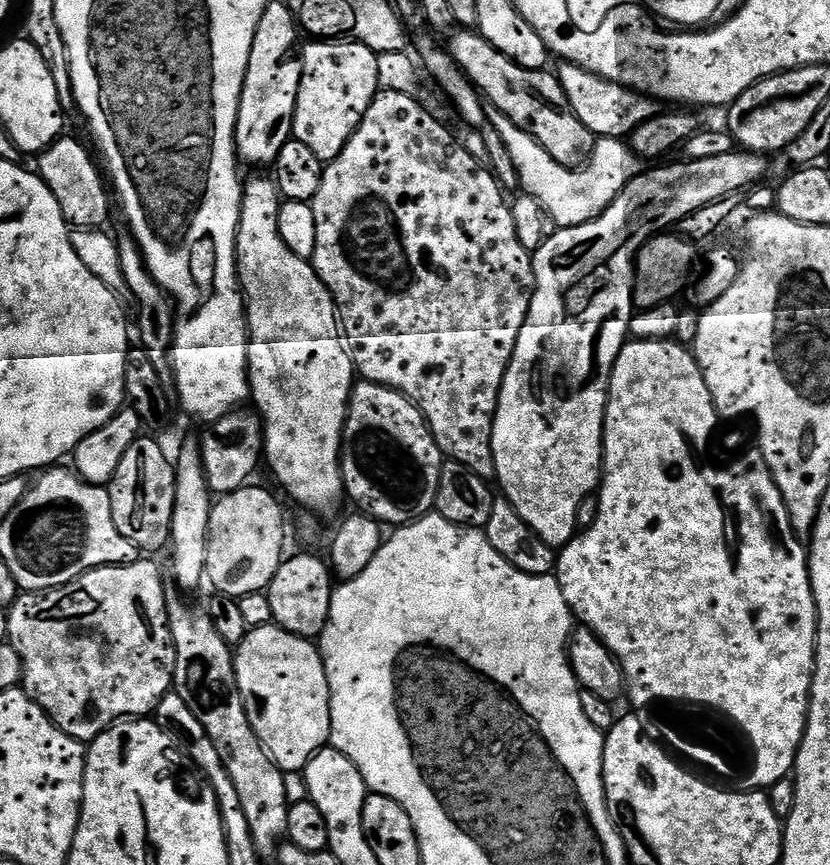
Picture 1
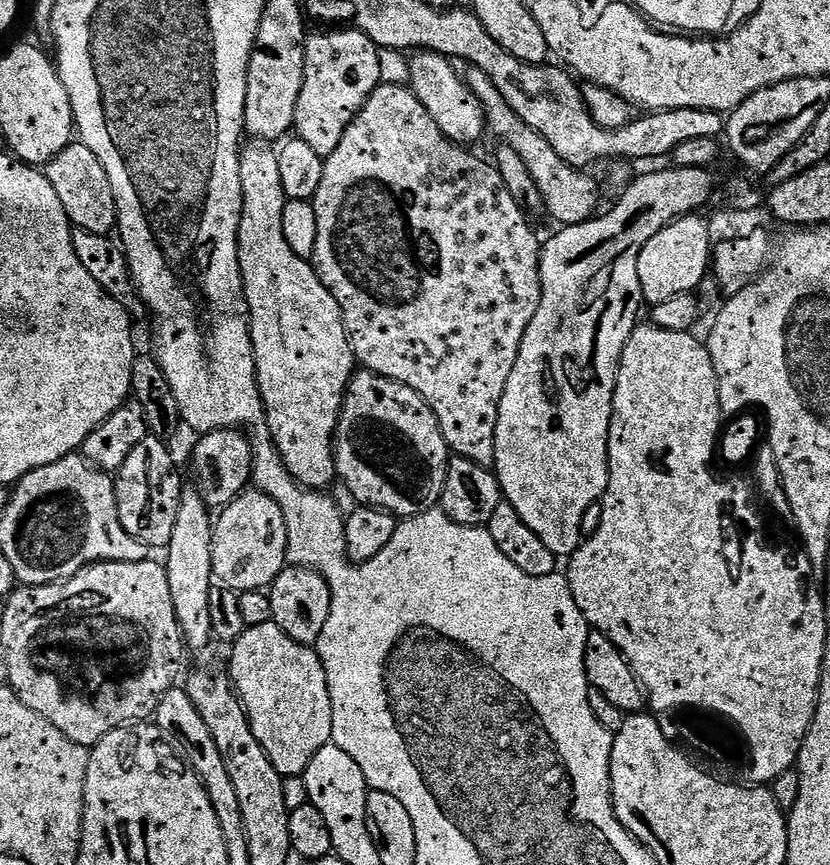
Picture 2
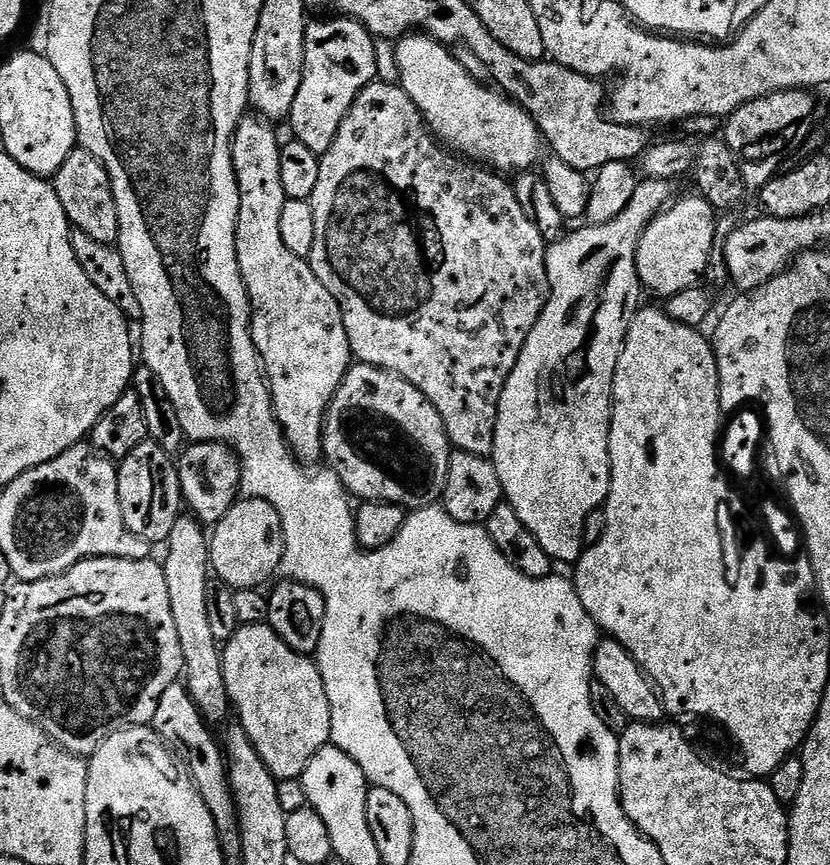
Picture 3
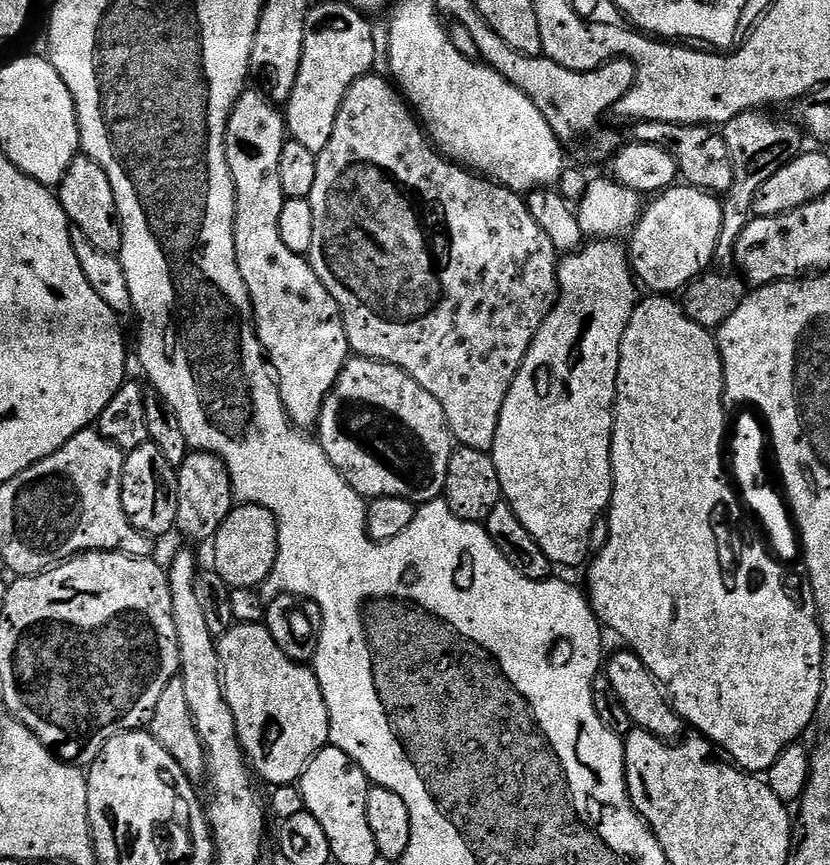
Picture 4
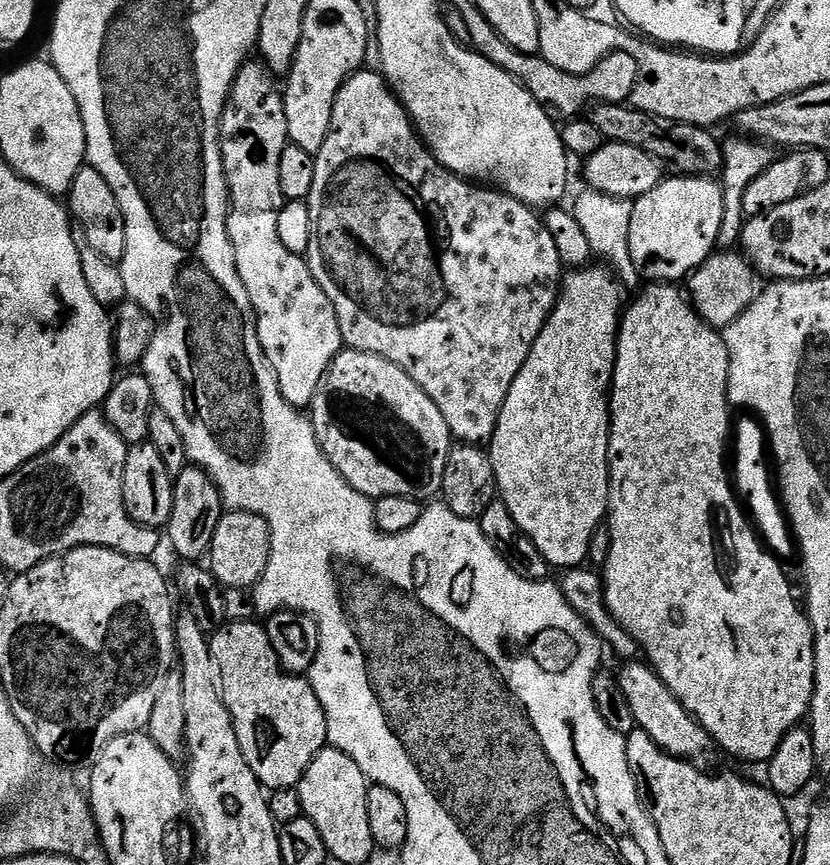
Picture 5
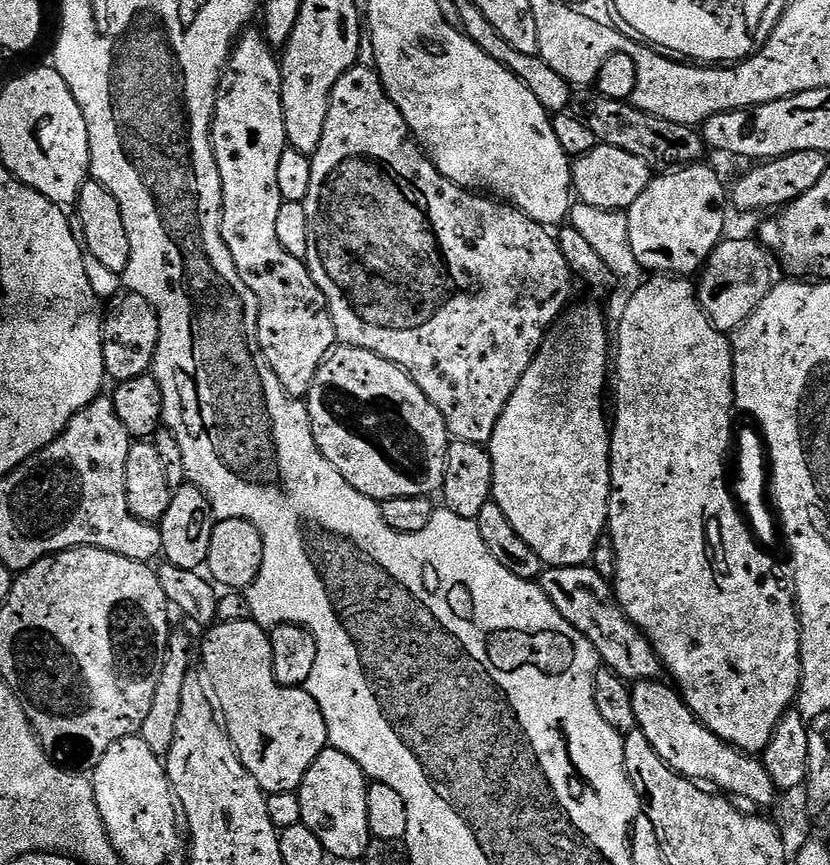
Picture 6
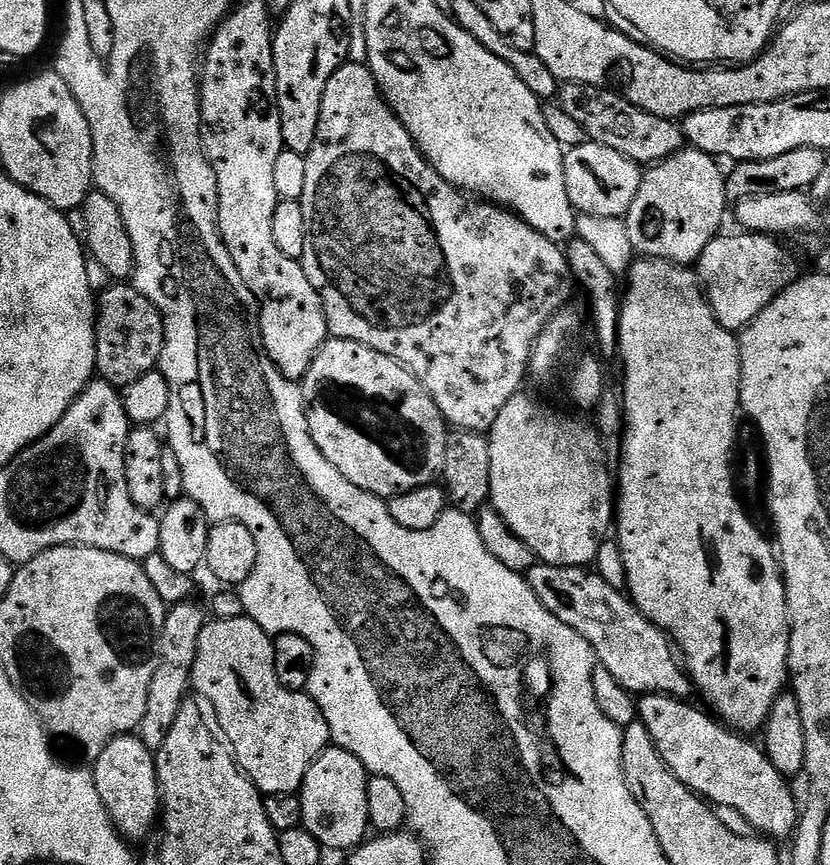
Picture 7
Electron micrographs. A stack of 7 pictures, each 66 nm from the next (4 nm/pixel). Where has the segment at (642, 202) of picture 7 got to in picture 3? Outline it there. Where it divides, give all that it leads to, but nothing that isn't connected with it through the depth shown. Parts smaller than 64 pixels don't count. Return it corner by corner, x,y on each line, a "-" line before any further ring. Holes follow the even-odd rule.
693,194
685,200
678,200
644,228
636,251
636,269
641,285
661,298
678,294
678,290
695,288
701,283
700,275
710,268
708,259
716,237
718,212
704,197

